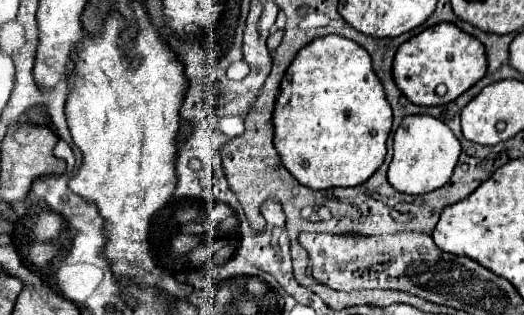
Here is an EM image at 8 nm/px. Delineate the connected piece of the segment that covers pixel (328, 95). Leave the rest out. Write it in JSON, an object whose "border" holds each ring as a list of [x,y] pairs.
{"border":[[[334,34],[324,36],[324,38],[316,38],[310,44],[306,44],[300,50],[300,54],[292,60],[292,64],[288,66],[288,70],[284,74],[284,80],[282,80],[282,90],[280,90],[276,108],[274,108],[274,146],[280,152],[282,164],[304,186],[314,188],[314,190],[324,190],[324,188],[332,188],[332,186],[358,186],[358,184],[364,184],[380,168],[380,164],[386,158],[386,138],[390,134],[390,128],[392,128],[392,108],[386,100],[386,90],[384,90],[380,78],[376,76],[376,72],[372,68],[370,54],[362,46],[358,46],[354,40],[348,40],[344,36],[334,36]]]}

